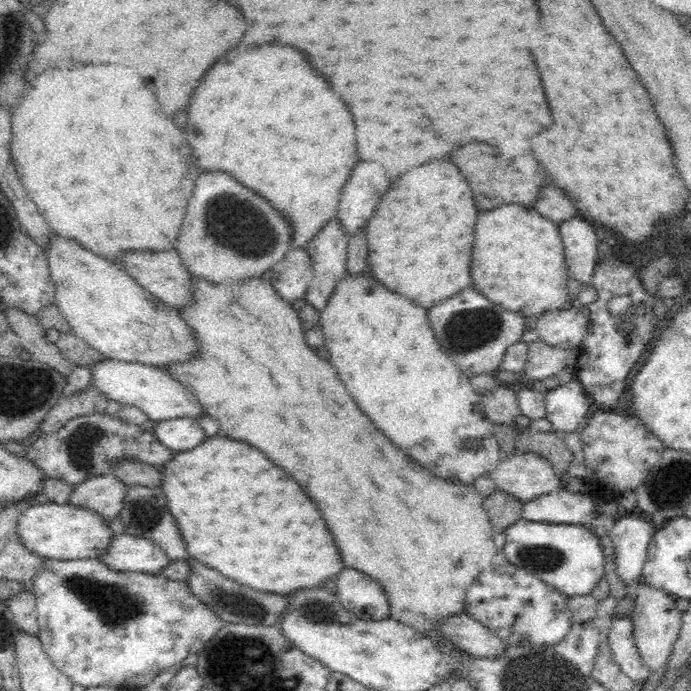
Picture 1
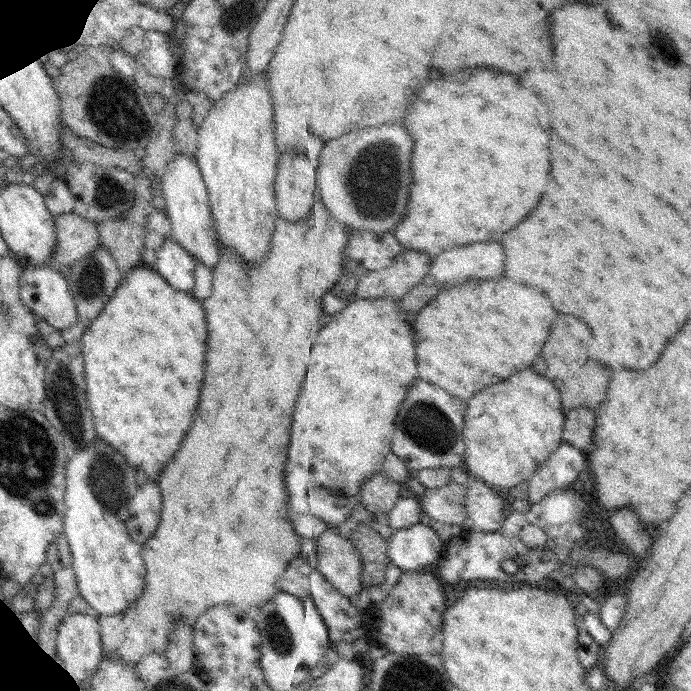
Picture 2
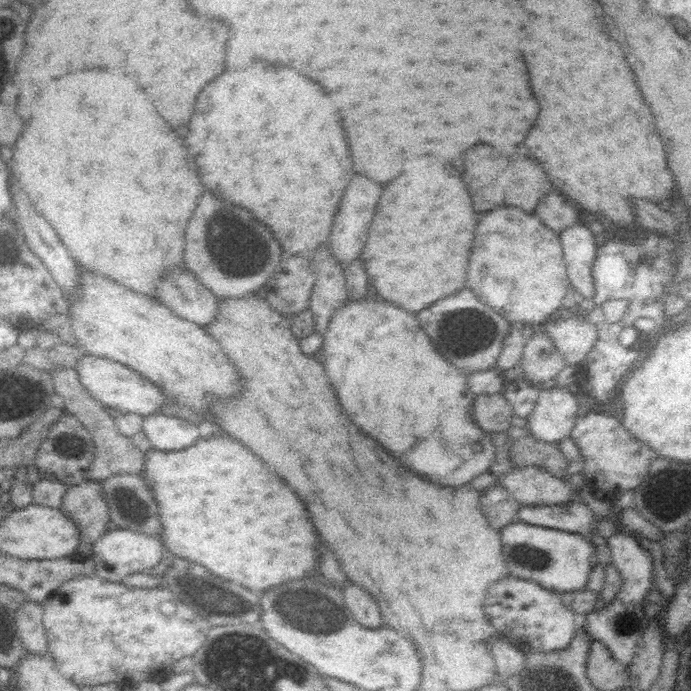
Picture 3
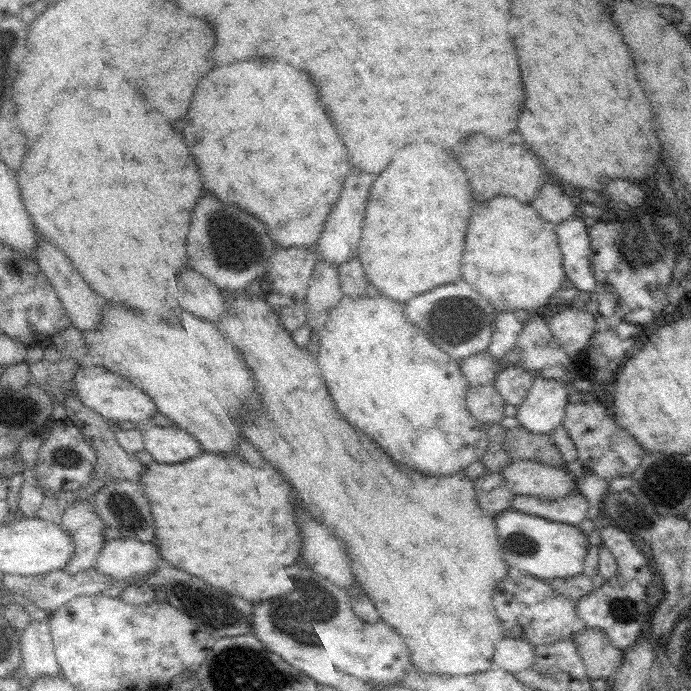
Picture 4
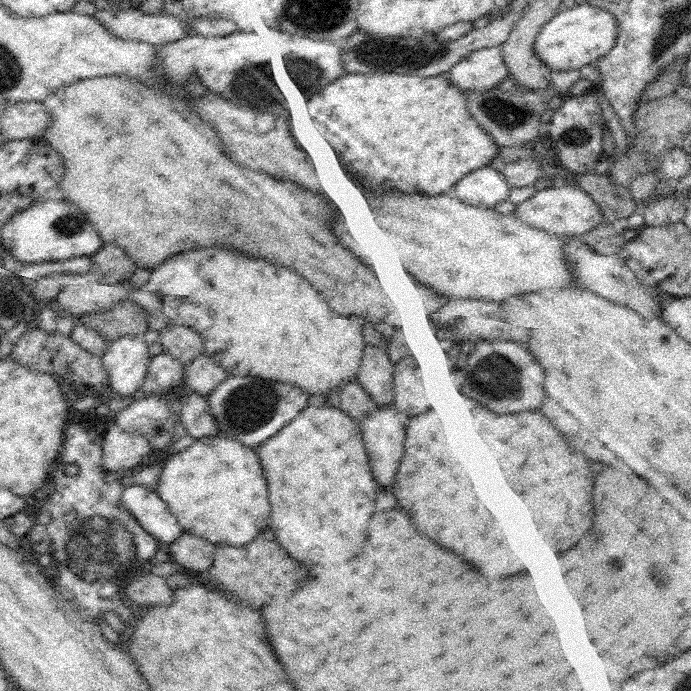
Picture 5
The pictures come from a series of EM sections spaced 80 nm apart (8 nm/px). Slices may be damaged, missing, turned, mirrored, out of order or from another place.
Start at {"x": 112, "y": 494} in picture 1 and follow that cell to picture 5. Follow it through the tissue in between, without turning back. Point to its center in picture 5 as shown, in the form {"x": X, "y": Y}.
{"x": 523, "y": 64}

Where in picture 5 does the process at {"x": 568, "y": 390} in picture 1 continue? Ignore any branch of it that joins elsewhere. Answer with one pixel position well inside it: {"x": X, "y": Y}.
{"x": 126, "y": 358}

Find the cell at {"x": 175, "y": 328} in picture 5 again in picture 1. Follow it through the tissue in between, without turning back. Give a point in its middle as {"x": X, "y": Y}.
{"x": 501, "y": 407}

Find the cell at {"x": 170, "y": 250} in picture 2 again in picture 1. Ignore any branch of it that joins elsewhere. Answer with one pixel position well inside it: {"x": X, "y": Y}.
{"x": 181, "y": 434}

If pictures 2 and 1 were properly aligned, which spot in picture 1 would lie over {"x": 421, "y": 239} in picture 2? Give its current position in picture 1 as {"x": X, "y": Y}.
{"x": 310, "y": 230}

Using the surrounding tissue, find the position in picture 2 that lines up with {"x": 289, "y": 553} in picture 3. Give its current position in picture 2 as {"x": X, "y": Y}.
{"x": 142, "y": 429}

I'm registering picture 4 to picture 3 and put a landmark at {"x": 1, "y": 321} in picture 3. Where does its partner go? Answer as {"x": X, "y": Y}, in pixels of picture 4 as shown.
{"x": 5, "y": 333}

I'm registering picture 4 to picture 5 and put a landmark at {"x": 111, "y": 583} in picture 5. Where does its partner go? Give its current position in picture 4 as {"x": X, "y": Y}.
{"x": 646, "y": 210}

